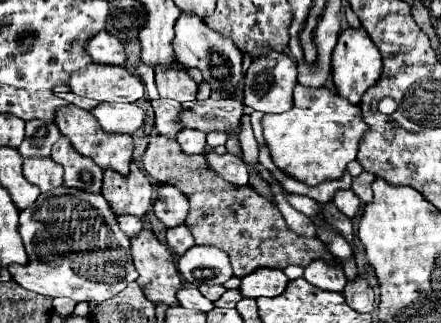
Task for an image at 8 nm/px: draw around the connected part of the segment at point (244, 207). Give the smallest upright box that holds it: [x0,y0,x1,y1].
[143,136,337,278]

